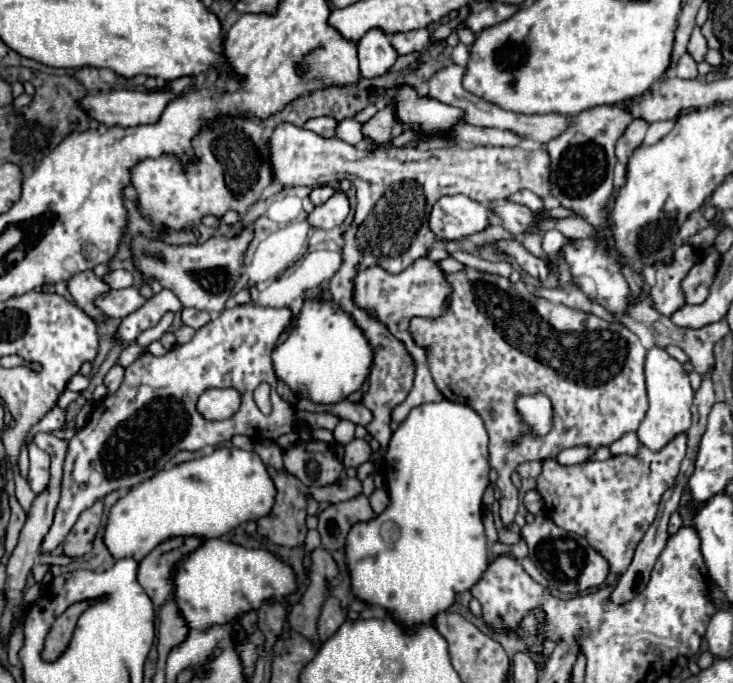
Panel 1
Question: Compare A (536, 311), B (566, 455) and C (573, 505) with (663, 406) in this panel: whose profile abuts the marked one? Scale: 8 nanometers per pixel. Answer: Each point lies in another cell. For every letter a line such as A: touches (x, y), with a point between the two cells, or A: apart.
A: touches (646, 391)
B: apart
C: touches (664, 446)

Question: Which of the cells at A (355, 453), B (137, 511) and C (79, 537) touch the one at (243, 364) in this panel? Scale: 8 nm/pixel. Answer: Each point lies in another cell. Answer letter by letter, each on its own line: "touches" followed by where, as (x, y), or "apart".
A: apart
B: touches (148, 478)
C: touches (79, 515)

